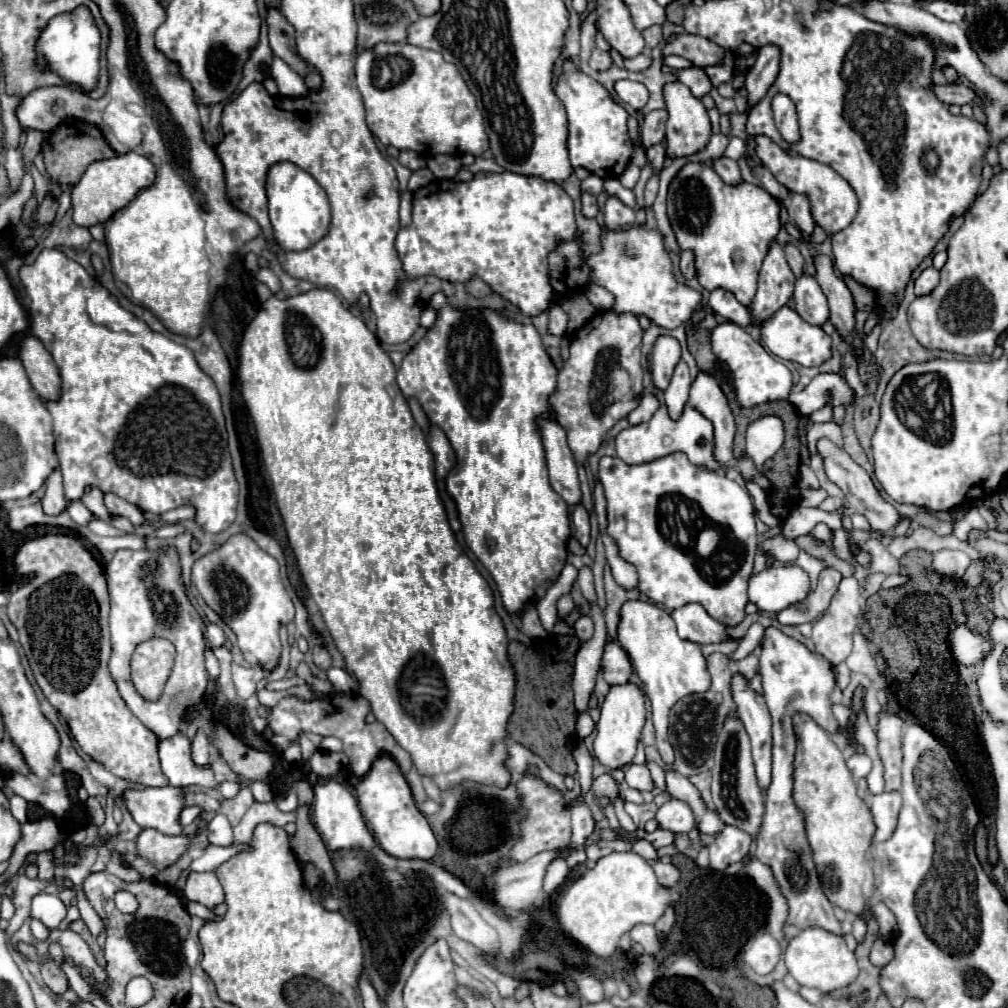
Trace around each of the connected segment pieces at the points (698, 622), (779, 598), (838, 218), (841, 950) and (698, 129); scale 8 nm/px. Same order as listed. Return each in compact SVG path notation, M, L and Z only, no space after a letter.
M687 604L679 610L673 610L671 616L677 624L677 634L685 640L697 644L709 644L709 642L721 642L725 638L725 626L713 620L701 604Z
M795 564L763 568L749 578L749 602L761 612L781 612L809 592L809 576Z
M757 136L755 142L757 142L755 154L757 154L759 162L763 166L767 166L773 172L773 176L783 186L787 186L791 192L799 192L799 194L807 194L809 196L815 222L827 234L835 234L835 232L843 230L845 226L849 226L853 222L853 218L857 214L857 208L859 208L857 194L849 186L849 182L845 178L841 178L831 166L821 164L817 160L811 160L811 158L805 158L805 156L791 156L785 150L781 150L773 140L769 140L765 136Z
M823 928L801 930L795 938L789 940L783 958L785 958L785 966L787 966L789 974L797 980L799 986L819 988L825 994L849 986L859 974L855 954L851 950L847 950L845 938L837 936L833 932L827 932Z
M673 82L665 86L665 102L667 102L667 132L665 132L665 142L667 142L667 158L681 158L681 156L691 156L699 150L703 150L709 144L711 136L711 120L707 116L707 108L699 98L693 98L689 94L687 86L681 86L681 82Z

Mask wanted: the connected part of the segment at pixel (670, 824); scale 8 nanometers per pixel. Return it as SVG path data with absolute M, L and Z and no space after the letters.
M671 798L657 810L657 822L661 824L661 828L671 832L677 832L677 830L691 832L695 828L695 814L689 808L689 804Z

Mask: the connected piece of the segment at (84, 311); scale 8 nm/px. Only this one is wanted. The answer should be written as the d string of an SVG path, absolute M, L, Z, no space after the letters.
M45 248L39 252L37 260L29 266L23 266L19 272L23 286L27 290L29 296L29 316L31 316L31 332L33 336L37 336L45 348L51 352L61 380L63 380L63 398L57 402L47 402L47 410L53 416L53 432L55 432L55 450L59 456L59 470L63 474L63 488L65 488L65 498L67 500L79 500L83 496L85 486L99 486L101 492L113 492L121 498L125 498L127 502L135 504L137 508L141 508L143 512L153 512L153 514L163 514L167 510L179 508L179 506L193 506L195 508L195 522L199 528L203 528L205 532L217 534L225 528L231 526L231 522L235 520L235 496L237 490L235 488L235 476L233 476L233 466L231 466L231 456L229 456L229 448L227 448L227 430L225 430L225 418L221 412L221 400L217 394L217 386L213 386L213 380L197 366L197 360L193 356L193 352L183 346L177 344L173 340L169 340L163 334L151 332L149 326L139 320L137 316L133 316L131 312L127 312L125 308L119 306L119 300L101 284L97 282L93 276L89 276L85 272L85 268L81 264L77 264L75 260L67 258L61 250L57 248Z

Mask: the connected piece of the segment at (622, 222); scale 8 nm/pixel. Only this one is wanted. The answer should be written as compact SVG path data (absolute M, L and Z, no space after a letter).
M609 196L603 208L605 214L605 224L613 226L613 230L625 230L635 222L635 210L625 206L619 198Z

